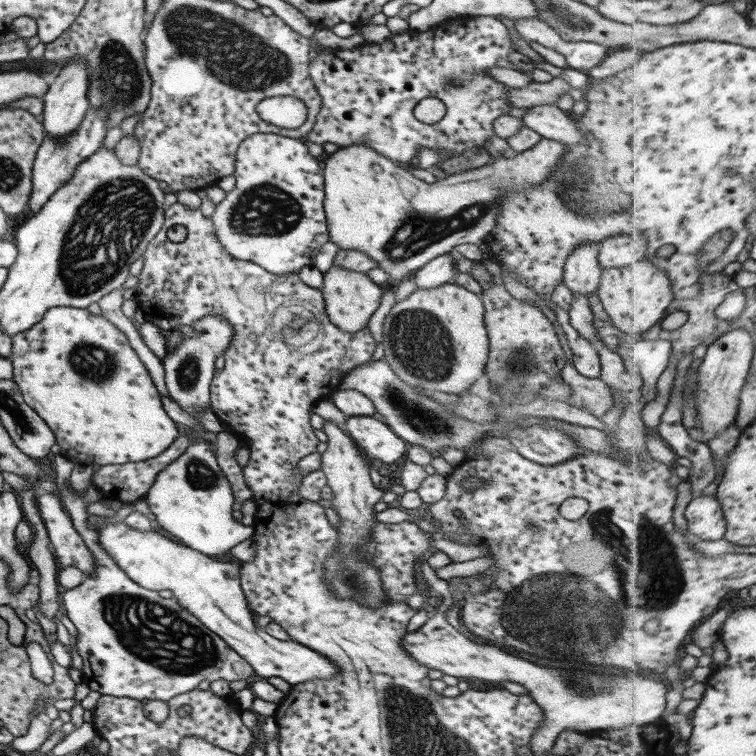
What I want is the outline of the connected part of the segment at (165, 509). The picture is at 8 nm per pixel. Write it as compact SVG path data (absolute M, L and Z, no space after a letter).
M198 419L196 423L200 426L192 428L192 432L196 432L194 442L173 463L157 474L144 499L156 522L169 537L178 538L192 550L217 560L233 560L228 551L236 544L251 538L254 529L232 517L232 507L236 502L232 487L226 475L221 472L215 453L210 451L210 444L206 441L207 430Z

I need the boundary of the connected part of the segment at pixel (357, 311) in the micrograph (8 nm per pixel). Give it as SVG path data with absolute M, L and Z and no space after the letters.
M332 265L323 274L323 283L320 289L323 292L325 309L330 322L344 332L355 333L367 326L370 317L380 306L384 286L374 283L366 273Z

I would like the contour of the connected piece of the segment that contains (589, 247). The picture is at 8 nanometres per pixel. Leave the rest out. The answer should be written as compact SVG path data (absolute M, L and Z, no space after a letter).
M600 243L577 244L563 266L563 281L574 295L589 296L596 292L602 276L598 262Z

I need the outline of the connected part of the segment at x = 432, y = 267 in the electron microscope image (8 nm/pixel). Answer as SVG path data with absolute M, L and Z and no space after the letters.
M446 253L430 260L412 276L417 289L427 289L450 283L457 274L457 264L450 253Z

